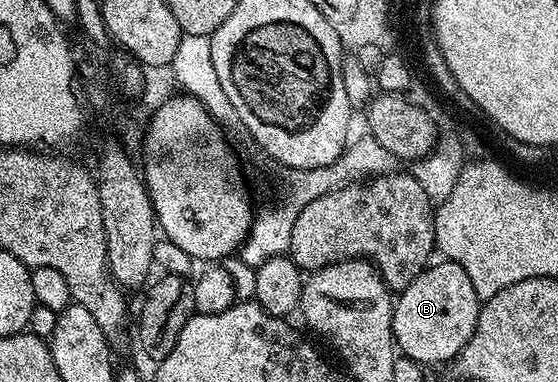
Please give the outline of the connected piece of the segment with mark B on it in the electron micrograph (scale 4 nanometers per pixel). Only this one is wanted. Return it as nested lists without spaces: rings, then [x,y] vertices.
[[[443,258],[424,268],[409,286],[405,286],[403,292],[398,293],[391,313],[391,329],[395,335],[395,343],[398,351],[424,366],[430,364],[443,364],[454,361],[460,350],[467,345],[473,330],[477,326],[479,317],[479,305],[481,303],[477,290],[473,290],[473,282],[469,282],[469,274],[460,264],[454,264],[452,260]]]

